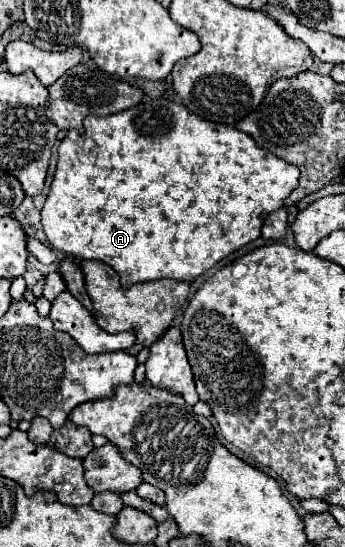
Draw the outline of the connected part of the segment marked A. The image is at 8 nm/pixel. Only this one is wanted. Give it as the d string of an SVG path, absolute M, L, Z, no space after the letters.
M145 98L137 108L111 114L111 116L89 116L83 122L85 132L79 134L77 130L71 130L67 138L59 144L59 160L57 160L57 170L55 178L51 182L51 190L47 196L47 202L41 210L41 222L47 234L47 240L53 248L71 254L73 258L81 260L101 260L109 264L121 278L121 286L129 288L137 282L149 282L149 280L159 280L159 278L171 278L171 280L181 280L181 282L191 282L199 274L207 272L213 268L221 258L229 256L237 248L249 244L251 240L261 236L261 226L267 218L267 214L275 212L277 208L283 206L285 196L289 196L299 180L299 170L293 164L287 164L285 160L277 158L275 154L269 154L267 150L261 150L253 138L233 126L217 126L209 120L197 118L195 114L189 114L183 104L175 104L167 98Z

